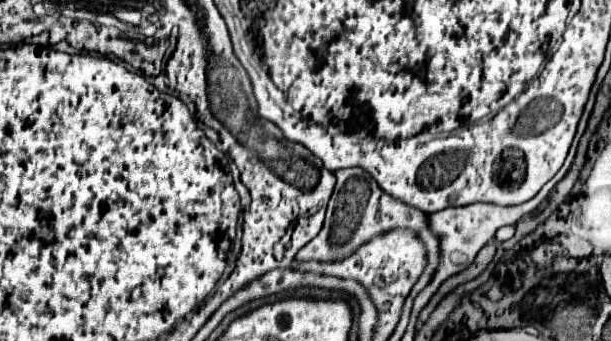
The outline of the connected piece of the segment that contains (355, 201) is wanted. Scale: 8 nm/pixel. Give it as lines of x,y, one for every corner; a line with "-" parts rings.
346,168
346,170
338,170
336,172
336,188
332,194
332,202
328,204
326,210
326,218
324,218
324,226
318,232
318,236
314,240
310,240
304,248
300,248
298,252
298,260
316,260
316,262
338,262
344,260
346,256
350,256
352,252
356,252
360,246
364,246
366,242
370,242
376,236
382,236
390,230
412,230
418,240
424,244
426,248
426,256
428,256
428,264
424,268
422,274
430,274
436,270
438,264
438,240
436,236
432,236
428,232
428,218
426,214
422,214
420,210
400,202
400,200
392,200
390,196
384,196
384,192
380,192
378,184
372,180
372,176
368,176
368,172
364,172
362,168

